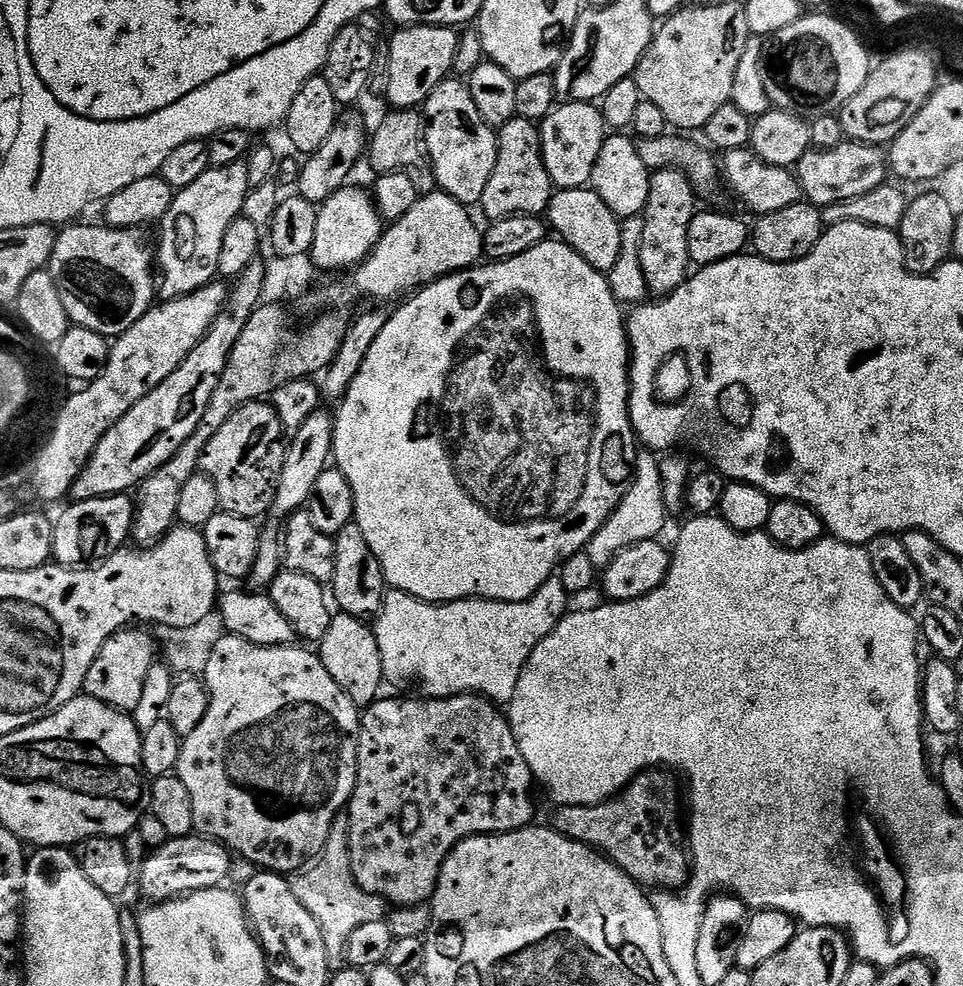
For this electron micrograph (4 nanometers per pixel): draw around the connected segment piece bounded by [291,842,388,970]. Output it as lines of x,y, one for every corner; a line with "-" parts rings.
329,843
315,863
307,870
293,875
291,881
294,898
298,898
298,902
302,902
302,906
310,912
314,922
318,922
322,942
326,944
328,965
332,970
341,967
346,942
350,942
350,934
354,934
354,930
363,923
380,921
387,915
387,901
380,896
370,895
357,886
352,873
350,850
343,843

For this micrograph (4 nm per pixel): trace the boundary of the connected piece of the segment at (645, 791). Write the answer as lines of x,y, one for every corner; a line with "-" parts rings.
668,770
639,772
620,795
606,802
589,808
557,807
554,827
566,838
604,853
645,889
683,889
690,875
690,852
686,847
686,824
682,816
680,820
682,784
675,778

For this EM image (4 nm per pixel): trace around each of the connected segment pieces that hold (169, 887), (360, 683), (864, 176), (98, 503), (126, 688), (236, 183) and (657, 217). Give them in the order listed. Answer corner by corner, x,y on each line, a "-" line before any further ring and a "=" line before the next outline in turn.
199,834
174,836
155,849
138,868
138,888
148,902
174,900
190,892
221,887
232,872
233,853
225,844
208,840
=
343,614
333,615
330,630
318,641
318,655
322,666
338,682
338,686
354,702
356,707
363,710
369,708
375,700
381,699
380,687
386,684
382,670
382,654
378,654
376,633
368,628
359,616
=
845,142
833,148
809,150
794,165
794,171
800,183
803,199
823,210
831,204
841,204
844,200
870,194
870,190
885,183
890,176
890,160
883,147
=
121,494
119,496
103,496
102,498
94,498
93,500
77,500
75,502
69,503
69,505
69,508
66,509
60,517
55,517
54,520
54,527
52,530
52,560
55,561
55,563
62,564
65,568
91,566
101,560
105,560
108,556
114,555
119,548
123,548
129,543
130,537
134,532
134,521
136,519
136,506
131,495
=
129,626
119,632
115,632
102,646
98,658
94,658
94,666
90,666
90,674
86,674
83,691
92,696
98,702
108,704
119,712
132,714
138,701
141,699
142,684
146,679
154,661
157,659
156,648
152,640
144,632
139,632
139,627
=
244,166
211,167
198,182
190,182
190,186
175,193
169,212
159,221
160,248
158,244
154,252
161,297
185,296
217,279
222,234
226,234
230,222
243,213
248,189
=
663,168
652,172
648,181
650,194
642,213
645,230
640,246
641,268
647,291
653,297
663,298
684,284
693,267
690,250
686,246
686,234
698,211
698,196
686,174
679,172
677,168

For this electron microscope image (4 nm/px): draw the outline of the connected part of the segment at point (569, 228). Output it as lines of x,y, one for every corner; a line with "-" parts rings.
585,186
555,191
548,204
546,220
549,227
557,231
555,233
559,239
581,254
586,262
590,262
590,266
605,274
616,266
622,248
621,221
606,206
606,202
602,201
595,189

